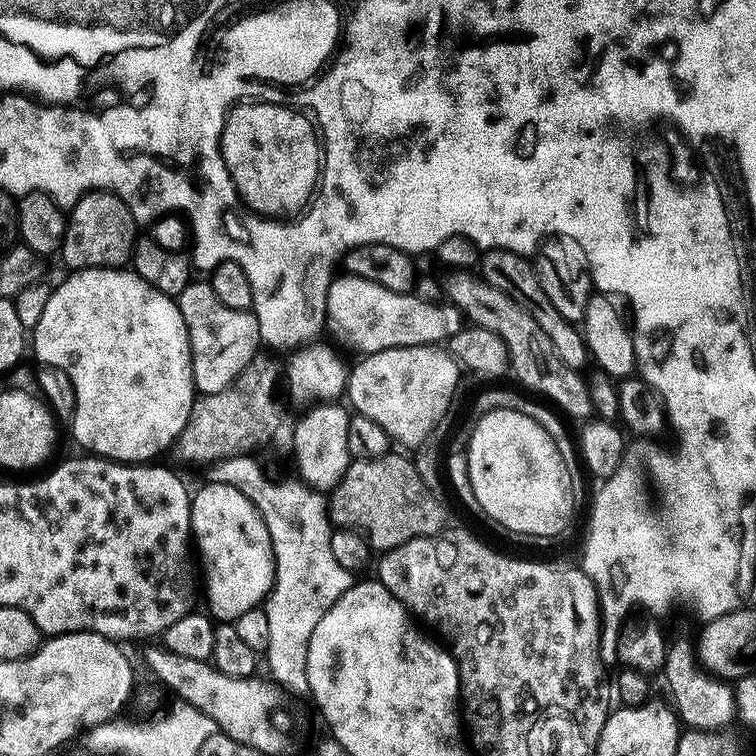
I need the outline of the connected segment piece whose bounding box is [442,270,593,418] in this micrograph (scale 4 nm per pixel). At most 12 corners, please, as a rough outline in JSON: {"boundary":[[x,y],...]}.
{"boundary":[[472,270],[442,280],[465,321],[505,343],[511,375],[568,416],[593,415],[581,373],[542,326]]}

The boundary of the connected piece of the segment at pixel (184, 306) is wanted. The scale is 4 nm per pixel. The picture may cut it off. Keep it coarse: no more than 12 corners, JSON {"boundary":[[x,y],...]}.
{"boundary":[[211,283],[178,298],[192,383],[226,390],[258,354],[256,314],[218,302]]}

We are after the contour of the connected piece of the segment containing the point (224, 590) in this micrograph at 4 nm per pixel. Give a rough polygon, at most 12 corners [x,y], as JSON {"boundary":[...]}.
{"boundary":[[229,484],[192,496],[202,588],[217,621],[268,599],[270,530]]}

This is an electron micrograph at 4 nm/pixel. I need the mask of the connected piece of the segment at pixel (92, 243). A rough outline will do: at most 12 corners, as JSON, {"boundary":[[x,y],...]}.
{"boundary":[[120,196],[71,208],[58,256],[68,270],[122,268],[138,225]]}

